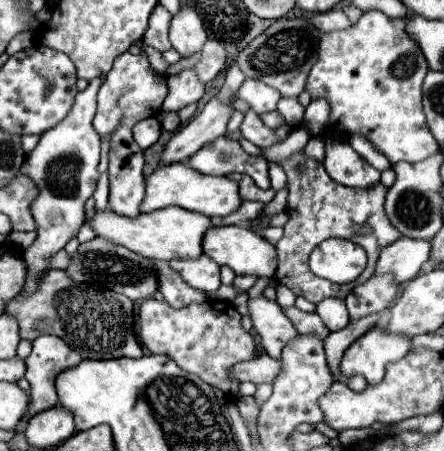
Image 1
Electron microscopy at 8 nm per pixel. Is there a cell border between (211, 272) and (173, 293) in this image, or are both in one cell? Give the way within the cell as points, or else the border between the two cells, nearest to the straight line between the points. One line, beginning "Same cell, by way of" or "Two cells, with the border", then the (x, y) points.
Two cells, with the border (169, 262), (169, 266), (172, 269), (174, 269), (174, 271), (177, 271), (192, 287), (201, 290), (201, 292), (205, 292), (205, 294)

